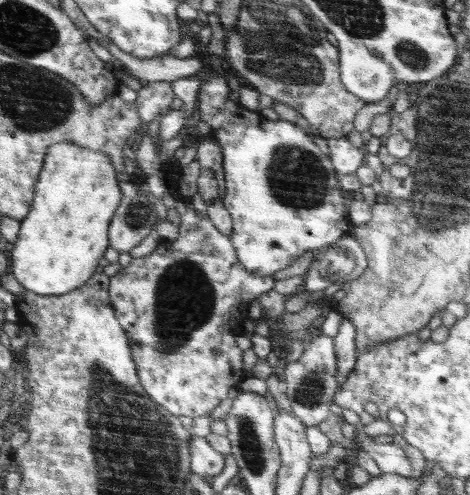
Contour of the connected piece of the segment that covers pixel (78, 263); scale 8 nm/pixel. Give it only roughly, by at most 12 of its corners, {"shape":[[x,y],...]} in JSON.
{"shape":[[48,147],[10,272],[79,289],[121,203],[110,155]]}

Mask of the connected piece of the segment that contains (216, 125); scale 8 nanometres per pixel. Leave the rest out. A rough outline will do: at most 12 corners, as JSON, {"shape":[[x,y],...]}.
{"shape":[[198,74],[243,267],[350,230],[330,157]]}

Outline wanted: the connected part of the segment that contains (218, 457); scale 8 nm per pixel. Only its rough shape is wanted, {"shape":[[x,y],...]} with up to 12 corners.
{"shape":[[204,437],[192,438],[192,473],[215,477],[225,457]]}

